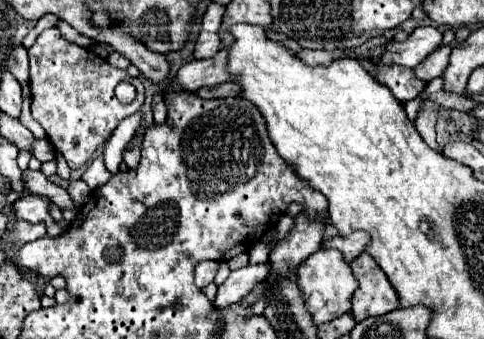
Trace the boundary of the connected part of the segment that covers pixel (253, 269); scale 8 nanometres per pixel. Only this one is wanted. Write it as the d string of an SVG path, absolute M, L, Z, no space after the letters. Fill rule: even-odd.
M249 264L245 268L239 270L231 270L229 278L217 288L217 298L215 298L215 306L217 308L227 308L239 300L243 300L257 282L265 280L265 274L269 272L267 264Z

